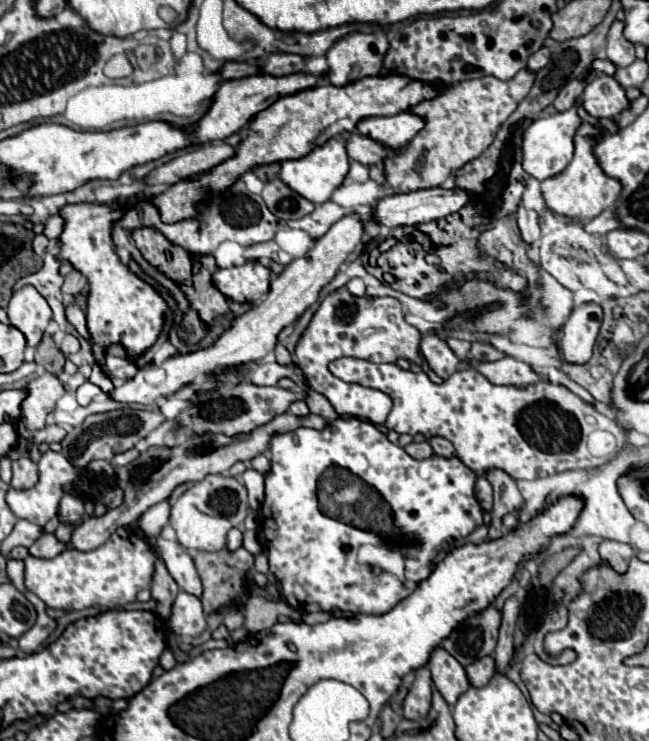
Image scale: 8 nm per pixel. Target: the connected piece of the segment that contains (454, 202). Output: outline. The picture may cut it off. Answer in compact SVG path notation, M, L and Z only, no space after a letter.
M435 187L435 189L421 189L421 191L413 191L413 193L403 193L403 195L395 195L395 197L383 197L377 211L373 213L373 219L379 223L385 223L389 227L397 227L397 225L419 225L419 223L427 223L427 221L435 221L441 217L447 217L455 211L461 211L469 201L473 199L471 193L463 191L463 189L445 189L445 187Z

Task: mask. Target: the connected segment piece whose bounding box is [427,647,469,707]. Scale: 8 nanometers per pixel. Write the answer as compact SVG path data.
M437 647L427 663L431 675L433 675L433 683L439 689L439 693L443 695L443 699L449 703L449 707L453 707L459 699L459 695L463 695L463 691L469 689L469 679L465 675L465 669L461 667L461 663L451 657L447 651L443 651L443 647Z

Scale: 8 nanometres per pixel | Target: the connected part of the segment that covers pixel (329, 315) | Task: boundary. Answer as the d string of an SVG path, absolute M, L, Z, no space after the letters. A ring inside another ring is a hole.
M339 287L323 299L311 323L301 333L295 345L295 363L303 371L309 387L325 395L339 415L361 417L371 423L383 425L392 408L392 399L379 390L367 389L363 385L345 383L337 379L335 375L331 375L327 365L337 357L357 357L371 363L397 363L399 359L419 363L419 359L415 359L421 357L419 341L421 341L419 329L415 329L405 321L401 303L395 297L367 297L367 295L357 297L349 293L347 287ZM367 327L381 327L383 331L369 335L365 339L363 331Z

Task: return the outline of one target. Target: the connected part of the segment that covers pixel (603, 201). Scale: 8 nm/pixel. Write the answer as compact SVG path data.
M583 121L575 133L575 139L573 139L575 155L573 155L571 163L565 167L565 171L561 171L559 175L553 175L551 179L545 179L541 183L547 211L587 223L619 199L623 185L619 183L619 179L607 177L603 173L603 169L599 167L599 161L595 155L595 145L599 141L601 141L601 127L595 127L595 125Z

